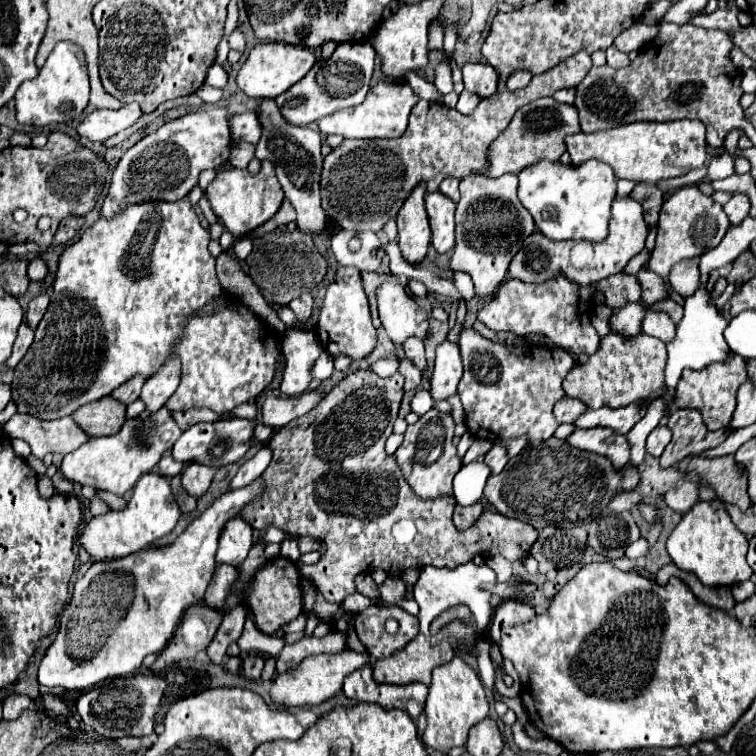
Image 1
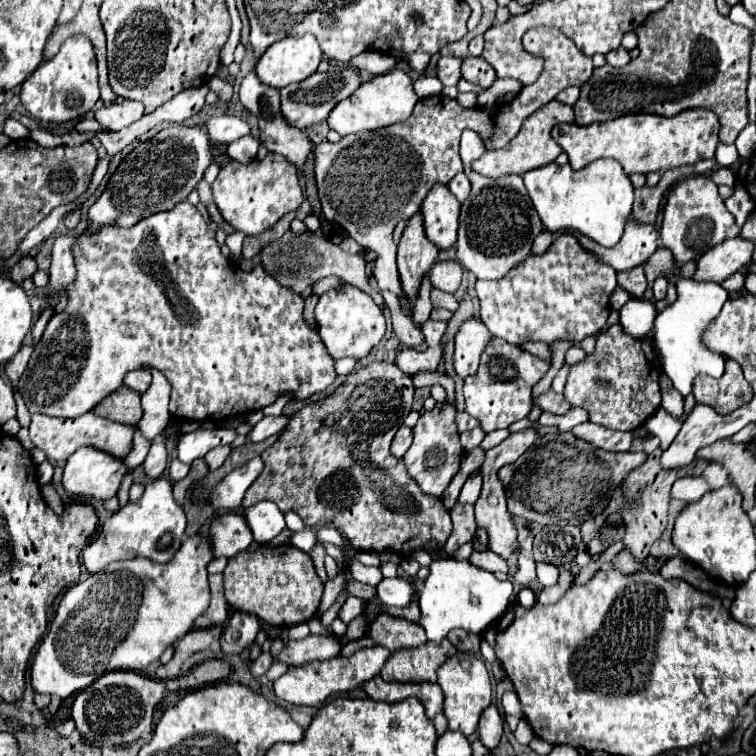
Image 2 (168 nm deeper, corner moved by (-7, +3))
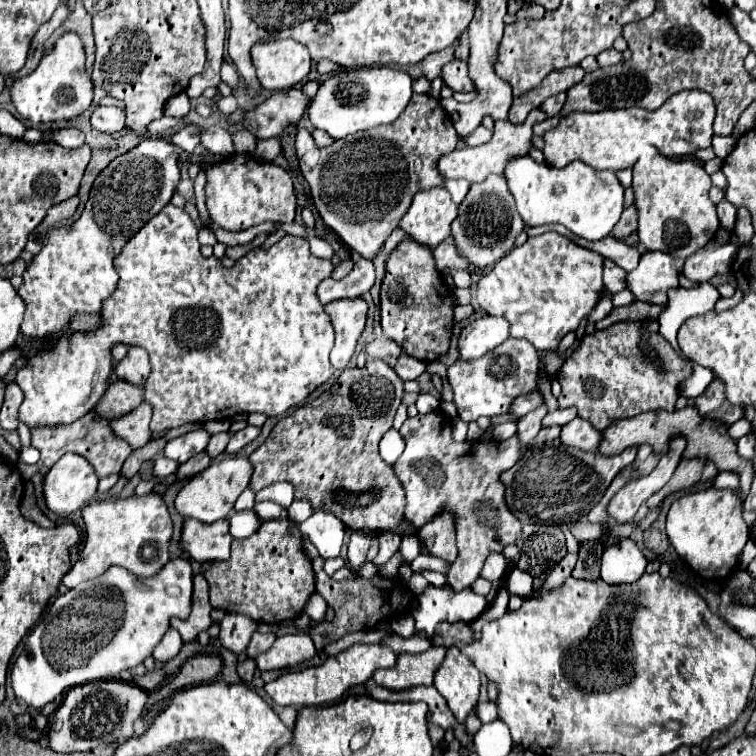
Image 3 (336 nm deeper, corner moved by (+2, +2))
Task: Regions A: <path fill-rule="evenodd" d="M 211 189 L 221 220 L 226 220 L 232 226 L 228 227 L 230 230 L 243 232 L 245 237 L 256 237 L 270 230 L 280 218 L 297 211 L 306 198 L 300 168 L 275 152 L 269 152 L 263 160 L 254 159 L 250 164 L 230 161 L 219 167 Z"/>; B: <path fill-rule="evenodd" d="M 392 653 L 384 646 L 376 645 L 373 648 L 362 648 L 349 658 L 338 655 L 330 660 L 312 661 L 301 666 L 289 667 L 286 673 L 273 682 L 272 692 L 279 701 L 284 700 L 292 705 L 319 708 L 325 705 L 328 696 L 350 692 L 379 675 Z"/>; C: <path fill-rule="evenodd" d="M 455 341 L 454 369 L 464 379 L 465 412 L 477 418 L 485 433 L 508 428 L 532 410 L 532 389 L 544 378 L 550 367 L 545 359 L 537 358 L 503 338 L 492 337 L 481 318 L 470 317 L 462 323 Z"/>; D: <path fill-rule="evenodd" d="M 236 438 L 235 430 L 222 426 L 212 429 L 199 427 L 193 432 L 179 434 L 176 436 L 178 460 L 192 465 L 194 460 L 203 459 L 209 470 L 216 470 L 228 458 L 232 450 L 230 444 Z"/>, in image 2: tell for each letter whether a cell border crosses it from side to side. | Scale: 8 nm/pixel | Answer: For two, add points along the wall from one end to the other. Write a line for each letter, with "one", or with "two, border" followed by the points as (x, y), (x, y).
A: one
B: one
C: two, border (493, 337), (480, 354), (478, 367), (475, 372), (464, 379)
D: two, border (229, 445), (216, 446), (202, 458)

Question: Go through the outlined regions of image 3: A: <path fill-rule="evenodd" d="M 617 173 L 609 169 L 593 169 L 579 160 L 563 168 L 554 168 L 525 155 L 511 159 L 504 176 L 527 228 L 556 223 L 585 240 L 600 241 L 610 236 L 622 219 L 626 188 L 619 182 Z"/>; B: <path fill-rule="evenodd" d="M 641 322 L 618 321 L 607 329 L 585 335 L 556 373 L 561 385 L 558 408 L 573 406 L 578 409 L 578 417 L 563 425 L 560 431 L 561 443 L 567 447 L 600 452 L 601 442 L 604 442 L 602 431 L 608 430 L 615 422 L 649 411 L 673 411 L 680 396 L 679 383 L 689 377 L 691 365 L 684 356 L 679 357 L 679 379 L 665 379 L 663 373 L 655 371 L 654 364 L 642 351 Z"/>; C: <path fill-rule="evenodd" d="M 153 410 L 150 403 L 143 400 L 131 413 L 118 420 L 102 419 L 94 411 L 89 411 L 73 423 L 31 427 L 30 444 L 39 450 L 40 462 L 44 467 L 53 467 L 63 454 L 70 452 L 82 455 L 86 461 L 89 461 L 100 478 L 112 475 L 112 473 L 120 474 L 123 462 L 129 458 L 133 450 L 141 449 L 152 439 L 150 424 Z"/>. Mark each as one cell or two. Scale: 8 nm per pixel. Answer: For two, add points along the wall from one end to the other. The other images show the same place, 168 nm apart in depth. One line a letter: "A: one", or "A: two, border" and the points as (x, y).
A: one
B: two, border (578, 416), (584, 418), (601, 432)
C: two, border (110, 420), (109, 425), (112, 430), (133, 449)

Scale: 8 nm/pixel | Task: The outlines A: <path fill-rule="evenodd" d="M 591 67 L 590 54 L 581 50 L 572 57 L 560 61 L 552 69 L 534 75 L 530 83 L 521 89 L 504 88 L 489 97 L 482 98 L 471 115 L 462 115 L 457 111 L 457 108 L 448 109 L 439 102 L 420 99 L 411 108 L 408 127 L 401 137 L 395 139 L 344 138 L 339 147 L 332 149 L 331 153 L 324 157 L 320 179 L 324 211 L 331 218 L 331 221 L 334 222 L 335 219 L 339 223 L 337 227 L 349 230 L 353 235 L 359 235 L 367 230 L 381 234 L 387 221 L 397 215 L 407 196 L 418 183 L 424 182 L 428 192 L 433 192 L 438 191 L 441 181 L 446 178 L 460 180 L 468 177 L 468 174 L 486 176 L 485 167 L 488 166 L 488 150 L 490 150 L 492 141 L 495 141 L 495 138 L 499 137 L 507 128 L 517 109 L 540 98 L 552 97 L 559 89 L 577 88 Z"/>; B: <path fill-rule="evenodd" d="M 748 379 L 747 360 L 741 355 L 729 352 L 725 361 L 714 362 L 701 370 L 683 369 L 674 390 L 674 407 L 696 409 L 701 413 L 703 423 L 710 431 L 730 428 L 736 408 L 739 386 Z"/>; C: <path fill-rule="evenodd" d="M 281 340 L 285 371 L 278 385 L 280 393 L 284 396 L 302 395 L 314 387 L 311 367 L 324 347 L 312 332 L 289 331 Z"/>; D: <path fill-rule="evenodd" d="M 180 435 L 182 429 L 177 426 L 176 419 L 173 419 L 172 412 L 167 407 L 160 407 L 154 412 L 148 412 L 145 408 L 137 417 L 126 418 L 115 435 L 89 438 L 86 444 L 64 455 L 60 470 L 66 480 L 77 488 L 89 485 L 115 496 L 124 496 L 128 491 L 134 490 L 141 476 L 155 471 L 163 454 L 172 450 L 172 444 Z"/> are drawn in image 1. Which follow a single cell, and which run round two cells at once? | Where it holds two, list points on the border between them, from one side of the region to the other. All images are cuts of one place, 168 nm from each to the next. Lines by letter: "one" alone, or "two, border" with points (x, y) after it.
A: one
B: one
C: one
D: one

